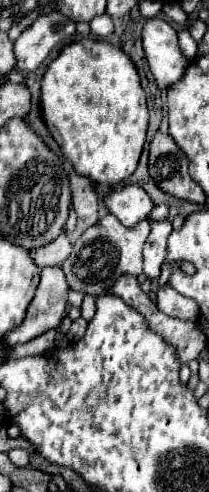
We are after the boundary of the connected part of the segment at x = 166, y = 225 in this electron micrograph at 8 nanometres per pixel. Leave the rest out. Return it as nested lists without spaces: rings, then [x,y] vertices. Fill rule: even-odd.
[[[169,220],[151,222],[151,232],[143,246],[143,258],[145,258],[143,272],[149,278],[157,278],[161,272],[161,266],[167,258],[167,238],[171,232],[173,232],[173,228],[171,228]]]

